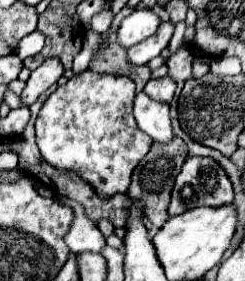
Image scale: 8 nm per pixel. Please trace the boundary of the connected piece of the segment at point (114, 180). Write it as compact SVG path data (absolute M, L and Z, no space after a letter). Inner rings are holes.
M94 71L74 75L72 79L68 79L64 87L58 87L44 101L40 115L36 119L36 143L40 147L44 161L60 171L78 173L104 199L110 199L116 193L126 193L134 167L138 165L138 161L142 161L142 157L150 151L152 145L152 139L144 135L136 125L136 119L132 115L132 103L134 85L132 81L128 81L128 77L100 75Z

